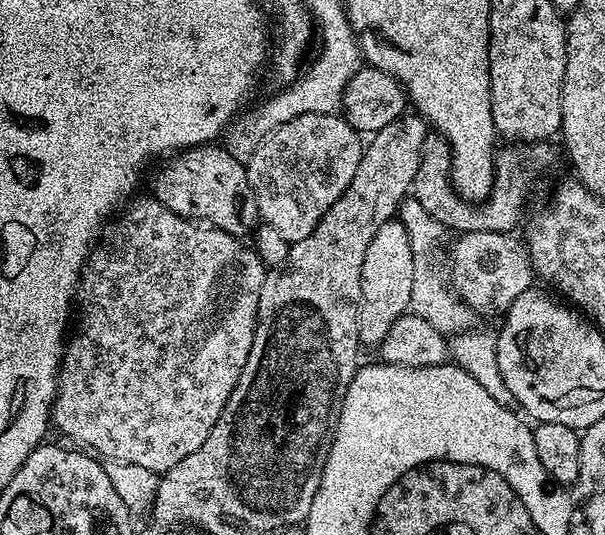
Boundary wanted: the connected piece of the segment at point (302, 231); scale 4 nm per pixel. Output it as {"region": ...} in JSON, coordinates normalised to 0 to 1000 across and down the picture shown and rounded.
{"region":[[[507,211],[501,219],[488,219],[488,226],[474,226],[474,234],[461,234],[431,264],[405,316],[421,361],[430,411],[460,430],[481,458],[501,449],[572,357],[574,346],[580,346],[587,316],[593,316],[598,280],[598,254],[562,213]]]}

